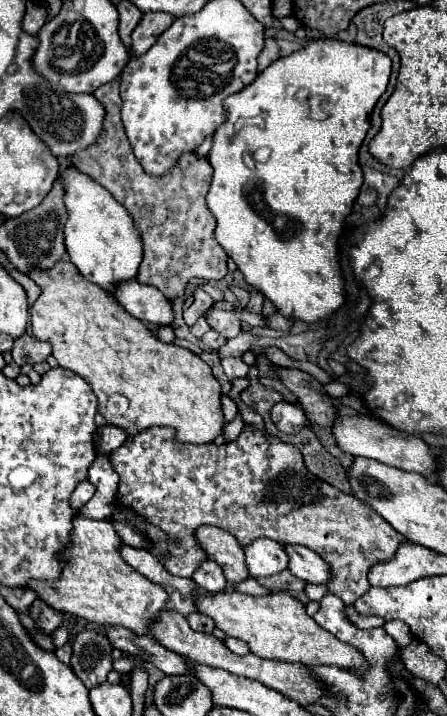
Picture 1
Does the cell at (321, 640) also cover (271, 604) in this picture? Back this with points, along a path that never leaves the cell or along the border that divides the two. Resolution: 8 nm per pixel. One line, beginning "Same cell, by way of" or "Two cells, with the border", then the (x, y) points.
Same cell, by way of (300, 637), (295, 631), (278, 611)

